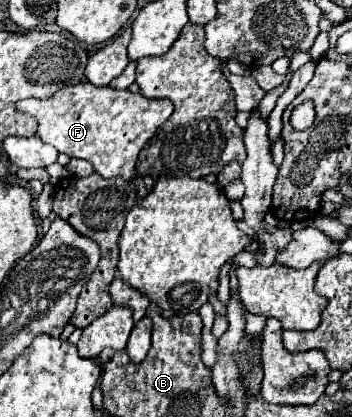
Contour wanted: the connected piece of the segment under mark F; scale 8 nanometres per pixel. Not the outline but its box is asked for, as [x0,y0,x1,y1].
[17,82,173,180]

